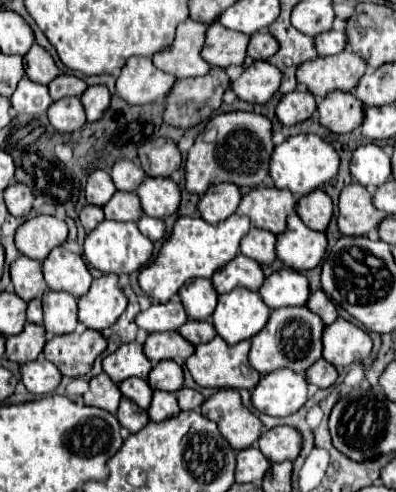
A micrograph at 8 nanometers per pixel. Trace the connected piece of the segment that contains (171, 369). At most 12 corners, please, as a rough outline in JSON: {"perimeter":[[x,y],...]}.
{"perimeter":[[160,361],[148,375],[158,391],[180,391],[184,371],[174,361]]}

